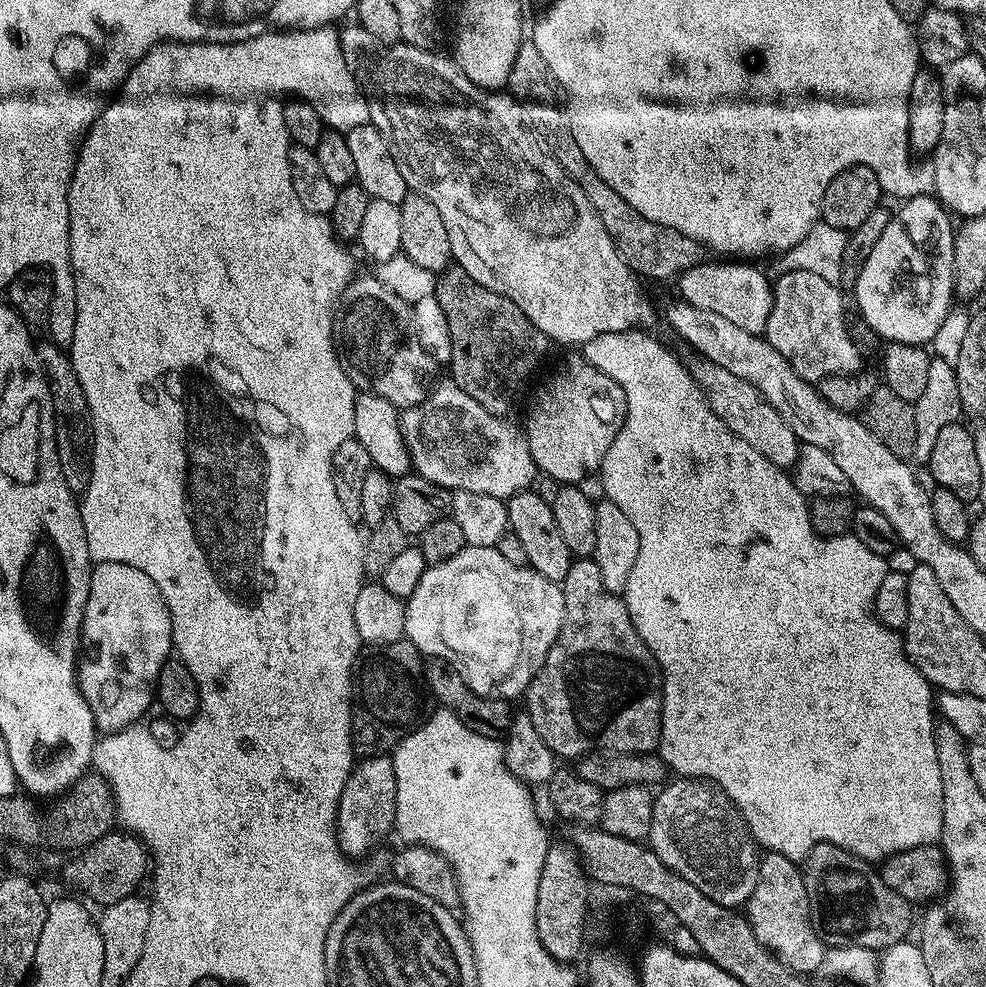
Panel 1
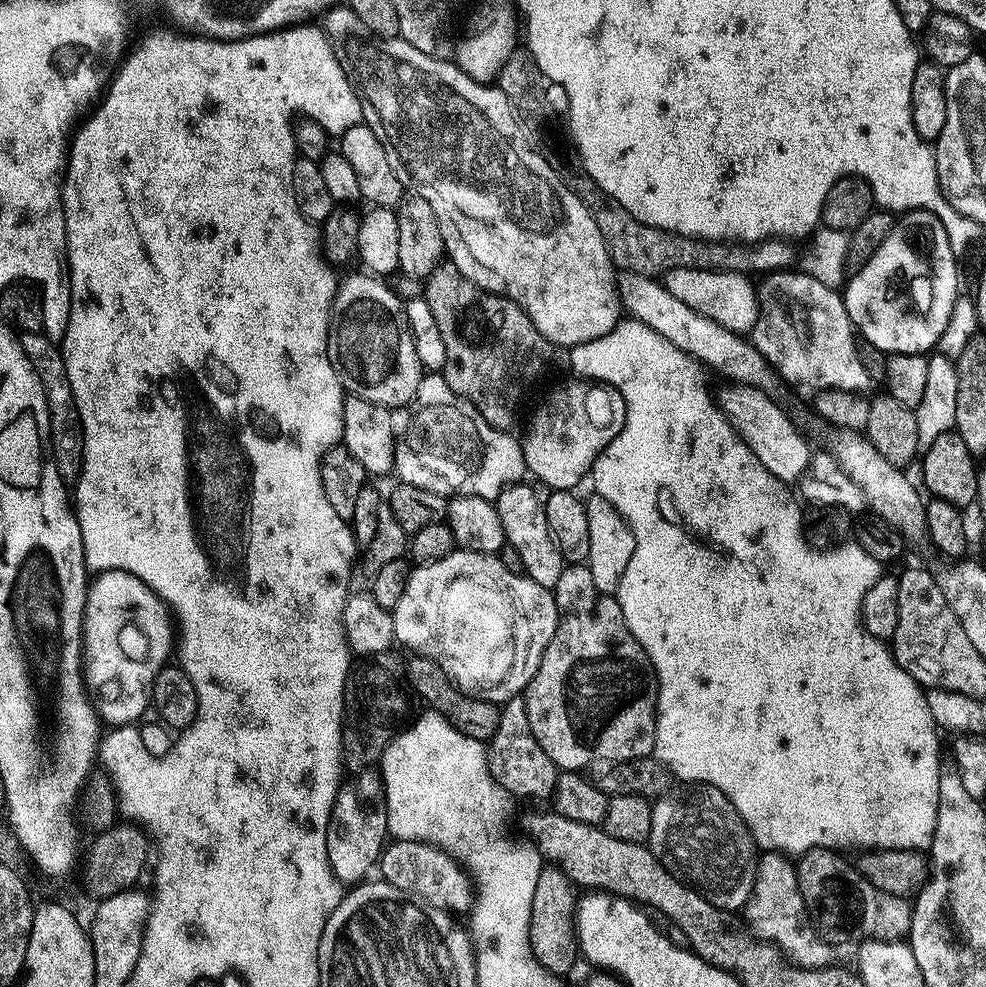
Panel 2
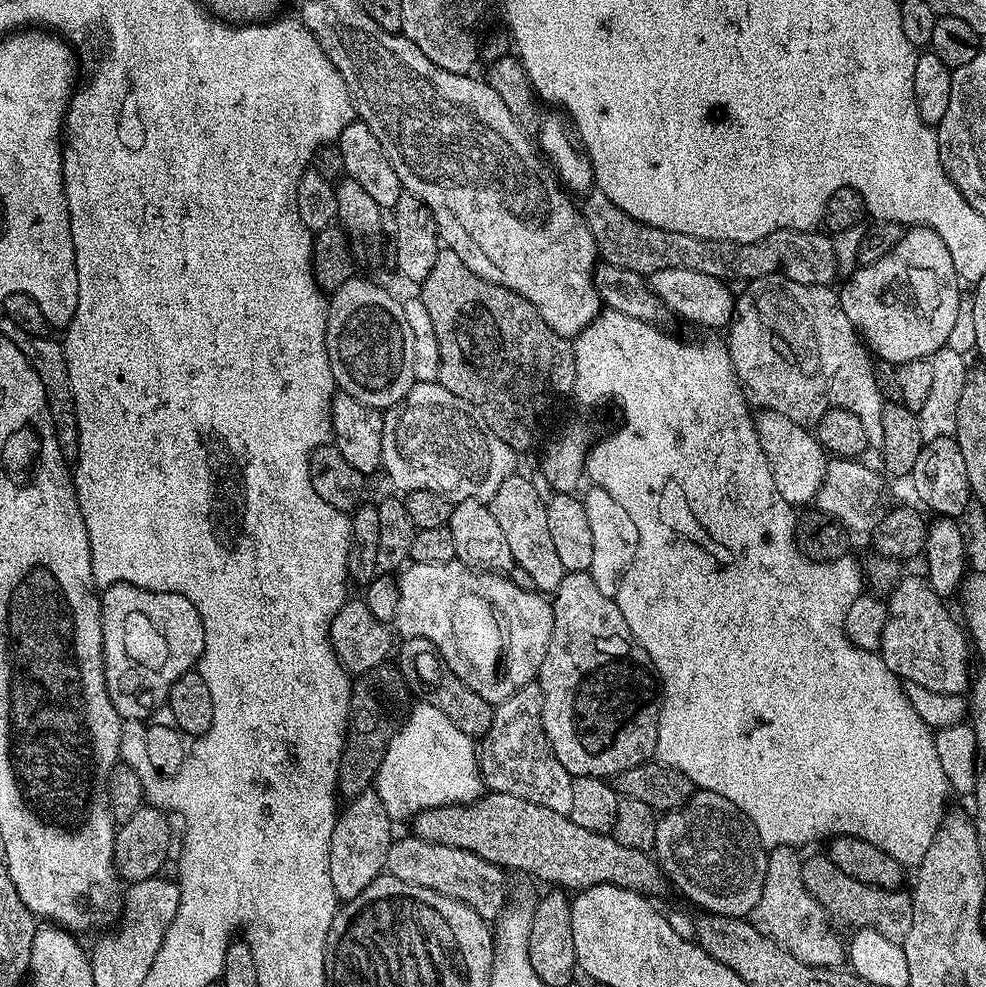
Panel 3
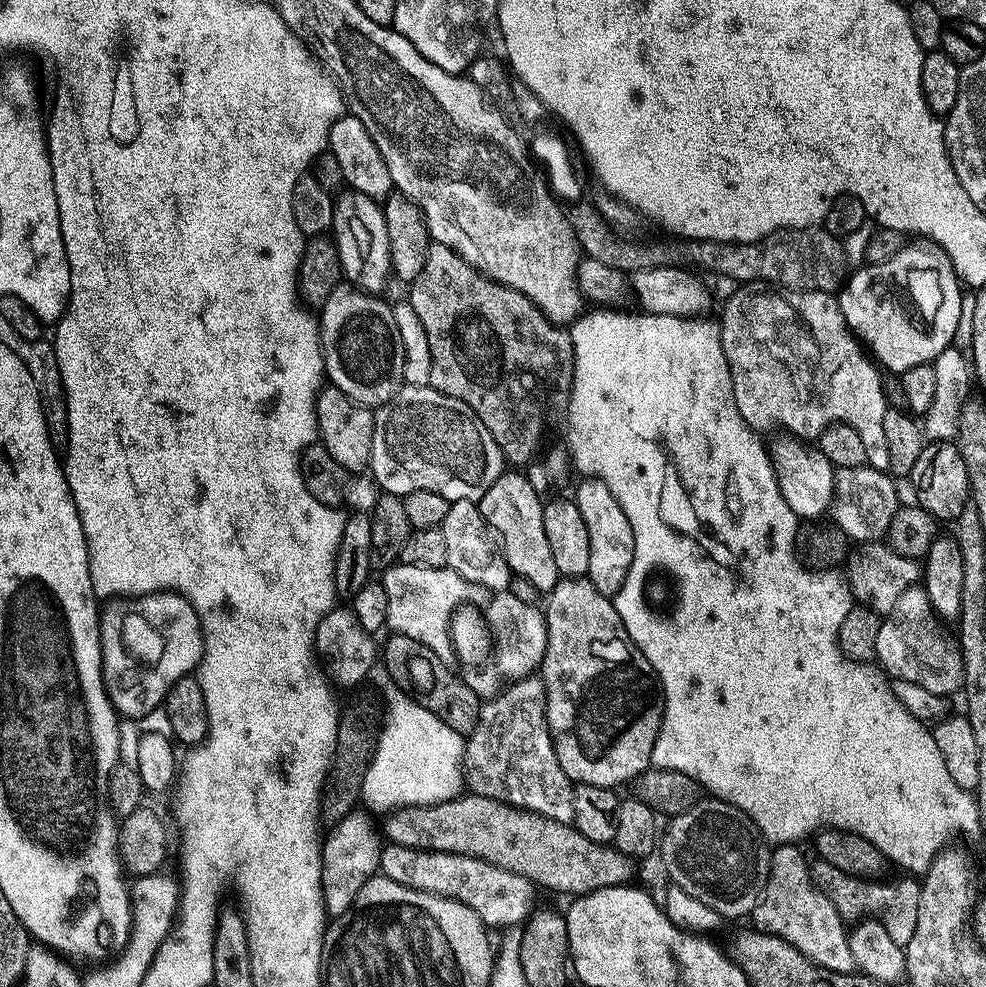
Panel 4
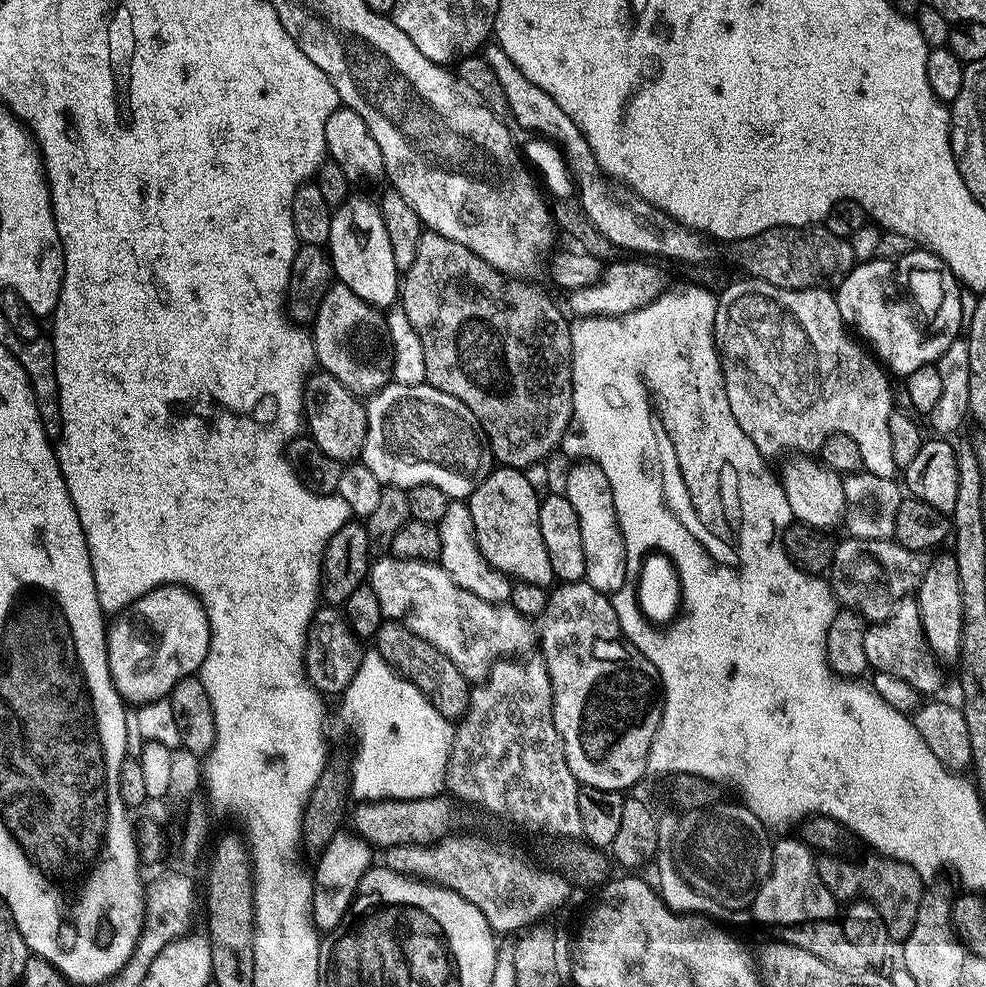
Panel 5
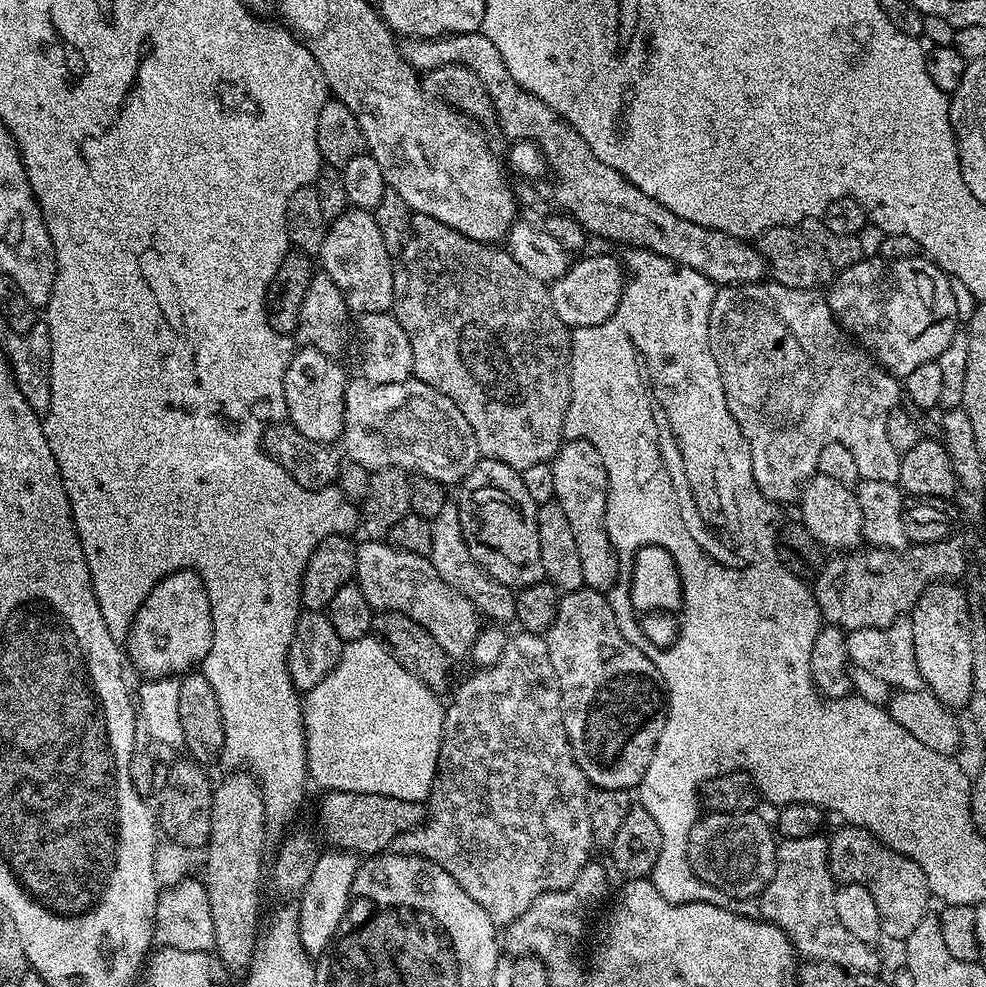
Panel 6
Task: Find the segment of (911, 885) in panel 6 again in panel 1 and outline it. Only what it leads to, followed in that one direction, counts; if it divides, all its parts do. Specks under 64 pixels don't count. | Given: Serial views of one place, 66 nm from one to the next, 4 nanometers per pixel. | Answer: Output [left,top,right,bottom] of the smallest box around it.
[802,844,913,950]

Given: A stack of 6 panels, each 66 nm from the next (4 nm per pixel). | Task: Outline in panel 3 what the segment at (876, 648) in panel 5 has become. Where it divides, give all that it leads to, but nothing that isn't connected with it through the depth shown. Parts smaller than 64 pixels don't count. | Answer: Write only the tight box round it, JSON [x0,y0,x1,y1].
[879,575,970,696]

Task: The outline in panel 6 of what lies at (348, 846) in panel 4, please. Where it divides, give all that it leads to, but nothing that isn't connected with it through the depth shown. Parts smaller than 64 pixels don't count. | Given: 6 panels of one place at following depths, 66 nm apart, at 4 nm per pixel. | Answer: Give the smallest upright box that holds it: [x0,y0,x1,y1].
[298,850,361,958]

